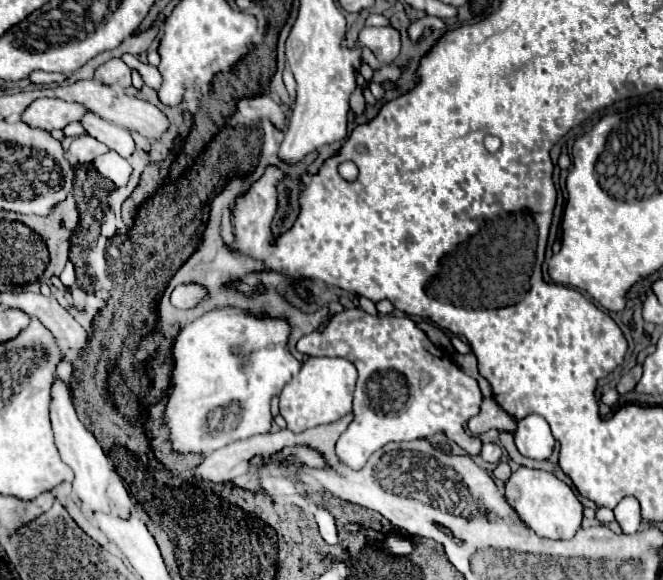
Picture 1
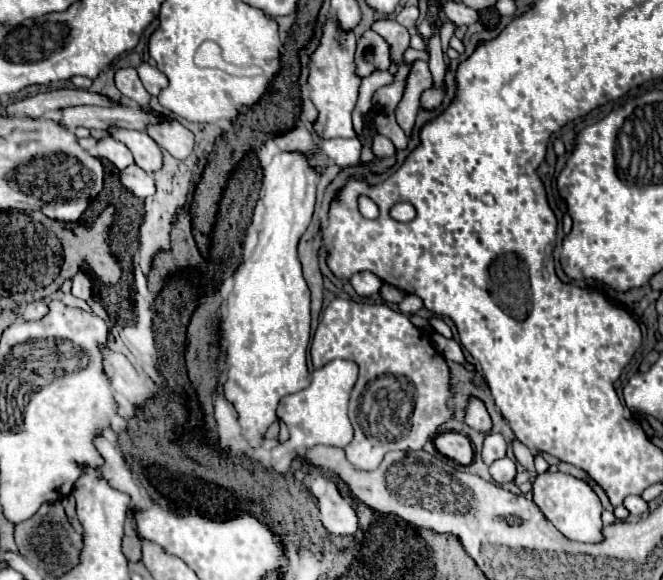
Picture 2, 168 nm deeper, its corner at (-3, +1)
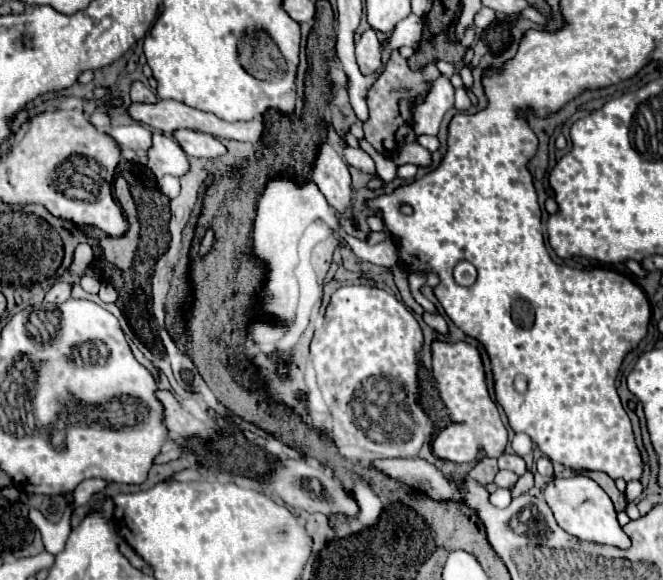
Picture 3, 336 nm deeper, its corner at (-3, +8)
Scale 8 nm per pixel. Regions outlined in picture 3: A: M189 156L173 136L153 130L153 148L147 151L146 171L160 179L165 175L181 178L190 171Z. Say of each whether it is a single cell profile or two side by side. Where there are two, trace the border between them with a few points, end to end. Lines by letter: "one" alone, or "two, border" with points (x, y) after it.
A: one

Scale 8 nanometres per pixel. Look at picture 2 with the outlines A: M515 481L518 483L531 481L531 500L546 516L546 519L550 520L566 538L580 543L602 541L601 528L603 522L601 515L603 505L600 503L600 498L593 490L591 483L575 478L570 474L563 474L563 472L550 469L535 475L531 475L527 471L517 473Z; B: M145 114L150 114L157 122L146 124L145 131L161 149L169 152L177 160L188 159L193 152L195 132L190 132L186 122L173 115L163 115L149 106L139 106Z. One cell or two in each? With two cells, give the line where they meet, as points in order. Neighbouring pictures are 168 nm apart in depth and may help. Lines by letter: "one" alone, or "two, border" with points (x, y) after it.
A: one
B: one

